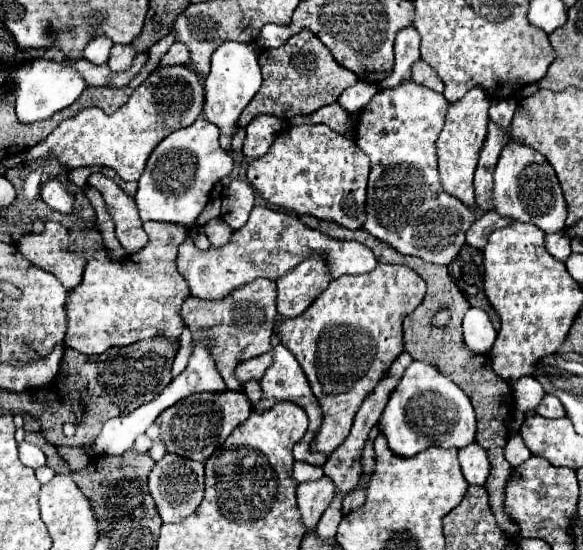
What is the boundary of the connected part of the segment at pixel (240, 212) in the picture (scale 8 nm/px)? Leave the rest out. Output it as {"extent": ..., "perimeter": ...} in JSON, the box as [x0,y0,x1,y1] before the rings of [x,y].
{"extent":[222,180,254,230],"perimeter":[[[232,180],[222,190],[222,218],[232,230],[242,228],[248,222],[254,208],[254,188],[244,180]]]}

